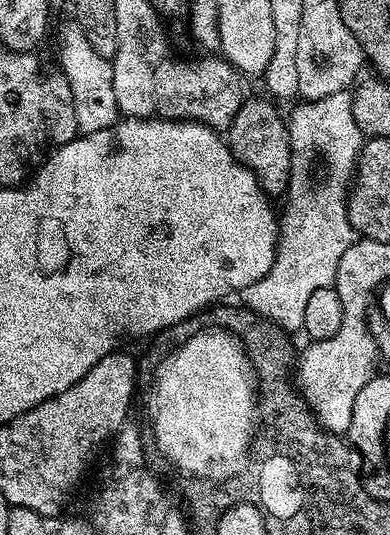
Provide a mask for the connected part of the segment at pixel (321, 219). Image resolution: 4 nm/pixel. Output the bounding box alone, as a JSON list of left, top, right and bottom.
[239,90,366,334]

